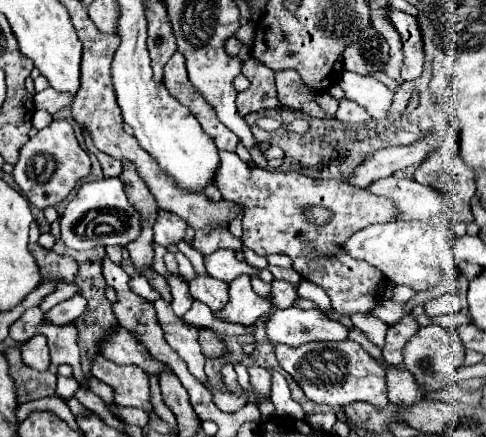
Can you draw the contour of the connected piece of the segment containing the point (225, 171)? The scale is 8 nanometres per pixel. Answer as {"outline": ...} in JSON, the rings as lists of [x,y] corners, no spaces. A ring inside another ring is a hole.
{"outline":[[[220,150],[220,168],[216,172],[216,186],[222,192],[222,198],[244,208],[240,240],[246,248],[252,248],[260,256],[288,254],[292,258],[292,268],[304,280],[324,288],[332,300],[332,308],[340,316],[372,312],[372,308],[376,308],[380,302],[376,300],[376,288],[380,288],[380,280],[386,278],[378,268],[348,256],[348,252],[344,252],[344,240],[370,224],[392,222],[398,216],[392,200],[342,180],[320,180],[298,172],[276,172],[264,168],[250,170],[238,154],[224,150]],[[306,204],[330,208],[334,212],[332,220],[326,226],[308,224],[302,216],[302,206]]]}

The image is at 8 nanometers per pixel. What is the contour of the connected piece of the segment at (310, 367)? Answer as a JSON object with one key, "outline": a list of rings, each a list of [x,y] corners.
{"outline":[[[354,340],[308,342],[298,348],[278,344],[278,362],[300,384],[304,394],[318,404],[342,408],[352,402],[368,402],[380,410],[388,404],[382,366]]]}

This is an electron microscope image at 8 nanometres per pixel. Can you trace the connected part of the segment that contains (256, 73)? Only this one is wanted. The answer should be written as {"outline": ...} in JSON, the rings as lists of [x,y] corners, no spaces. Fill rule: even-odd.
{"outline":[[[246,60],[242,66],[242,74],[250,80],[248,90],[238,92],[238,114],[248,116],[254,110],[264,110],[264,108],[278,108],[278,96],[276,96],[276,84],[274,84],[274,72],[258,64],[256,60]]]}

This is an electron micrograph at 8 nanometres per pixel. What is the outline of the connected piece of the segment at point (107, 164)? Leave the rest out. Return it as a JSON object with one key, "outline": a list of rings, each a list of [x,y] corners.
{"outline":[[[84,132],[84,138],[86,138],[86,146],[88,146],[88,150],[96,154],[96,158],[98,158],[98,162],[100,162],[100,166],[102,166],[102,174],[104,174],[104,178],[120,176],[120,174],[122,174],[122,162],[120,162],[120,160],[112,160],[108,154],[100,152],[98,148],[94,148],[94,144],[92,144],[92,140],[86,136],[86,132]]]}

